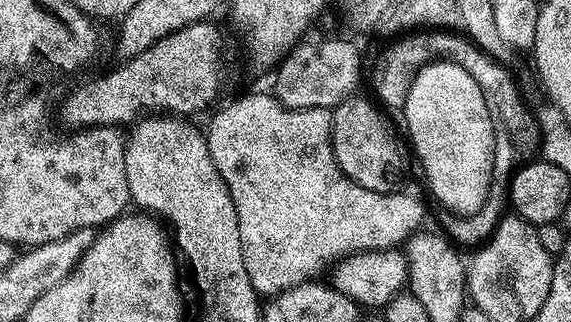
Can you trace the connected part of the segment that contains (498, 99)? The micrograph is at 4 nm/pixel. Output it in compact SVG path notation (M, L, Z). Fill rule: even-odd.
M420 30L403 34L374 62L374 90L378 93L377 101L383 107L391 106L392 109L401 111L406 105L406 97L410 85L422 69L433 65L434 62L454 62L484 92L484 104L488 104L488 116L492 116L494 125L494 139L498 142L498 178L494 178L494 202L489 202L486 210L480 214L480 230L474 228L474 222L454 222L454 229L448 232L451 239L457 241L478 242L490 237L493 229L492 222L501 222L503 219L503 205L498 203L498 198L507 201L510 188L510 179L514 177L515 170L535 161L539 157L542 145L542 127L539 119L534 118L532 111L526 107L514 78L502 67L503 63L495 57L490 57L485 51L478 49L470 38L458 32L445 30ZM386 105L386 106L385 106ZM460 239L460 240L459 240Z

